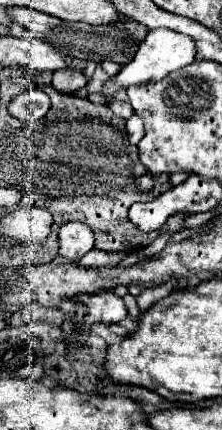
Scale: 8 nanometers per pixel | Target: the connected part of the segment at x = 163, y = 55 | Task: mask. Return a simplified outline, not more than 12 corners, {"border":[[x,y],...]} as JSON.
{"border":[[155,28],[135,58],[111,76],[103,94],[167,74],[195,62],[195,42]]}

